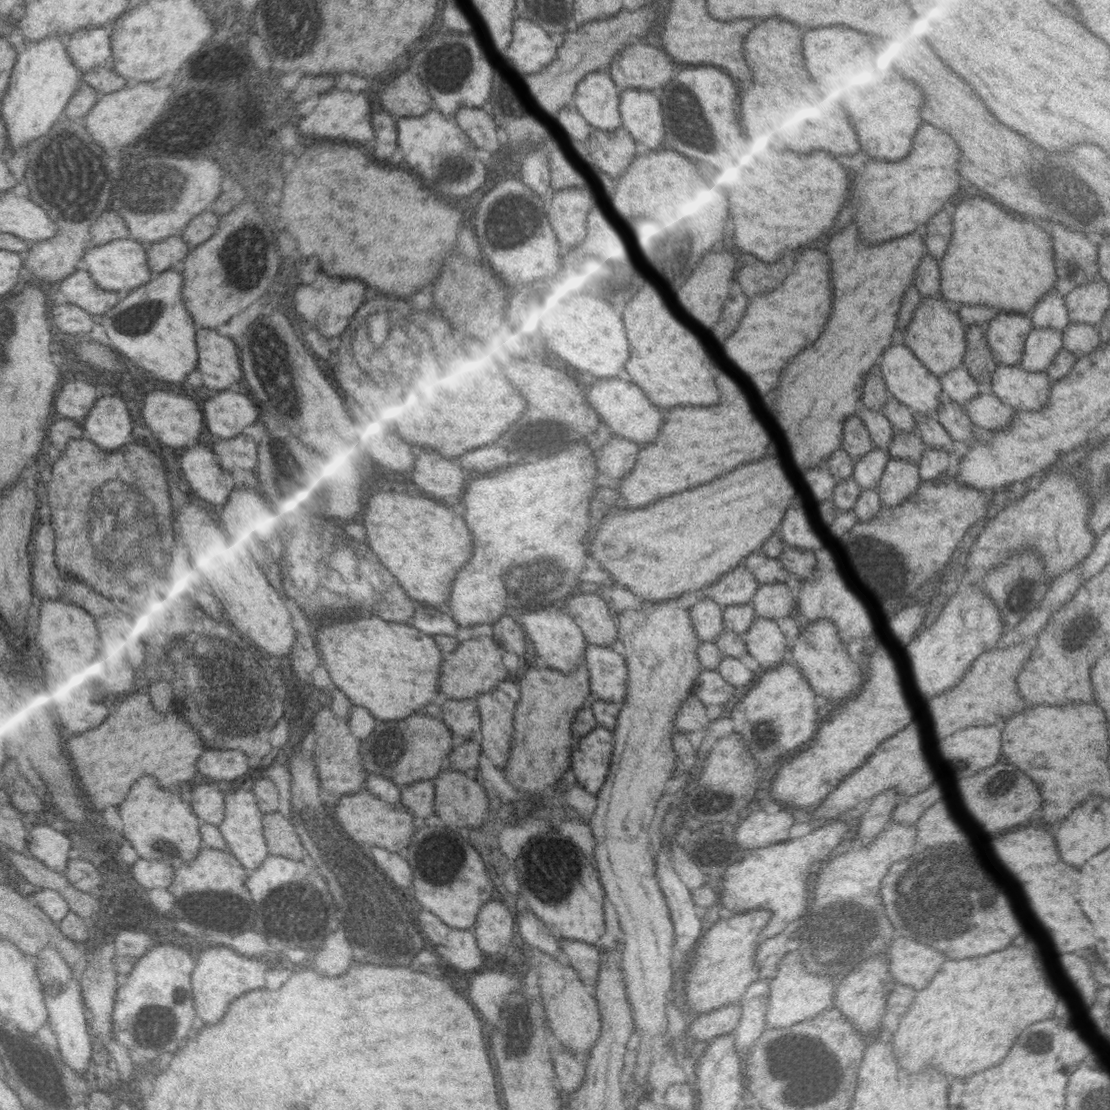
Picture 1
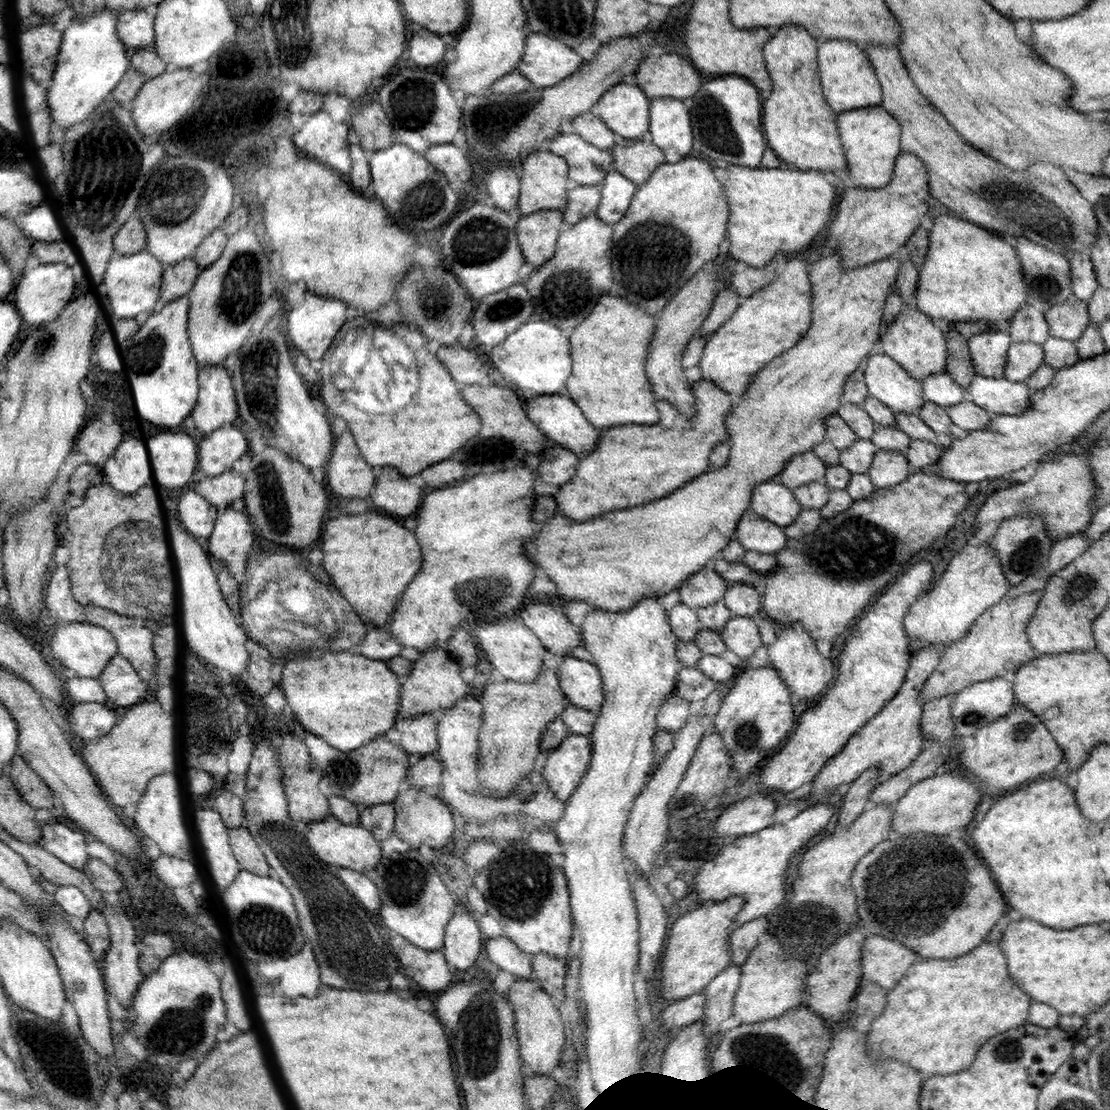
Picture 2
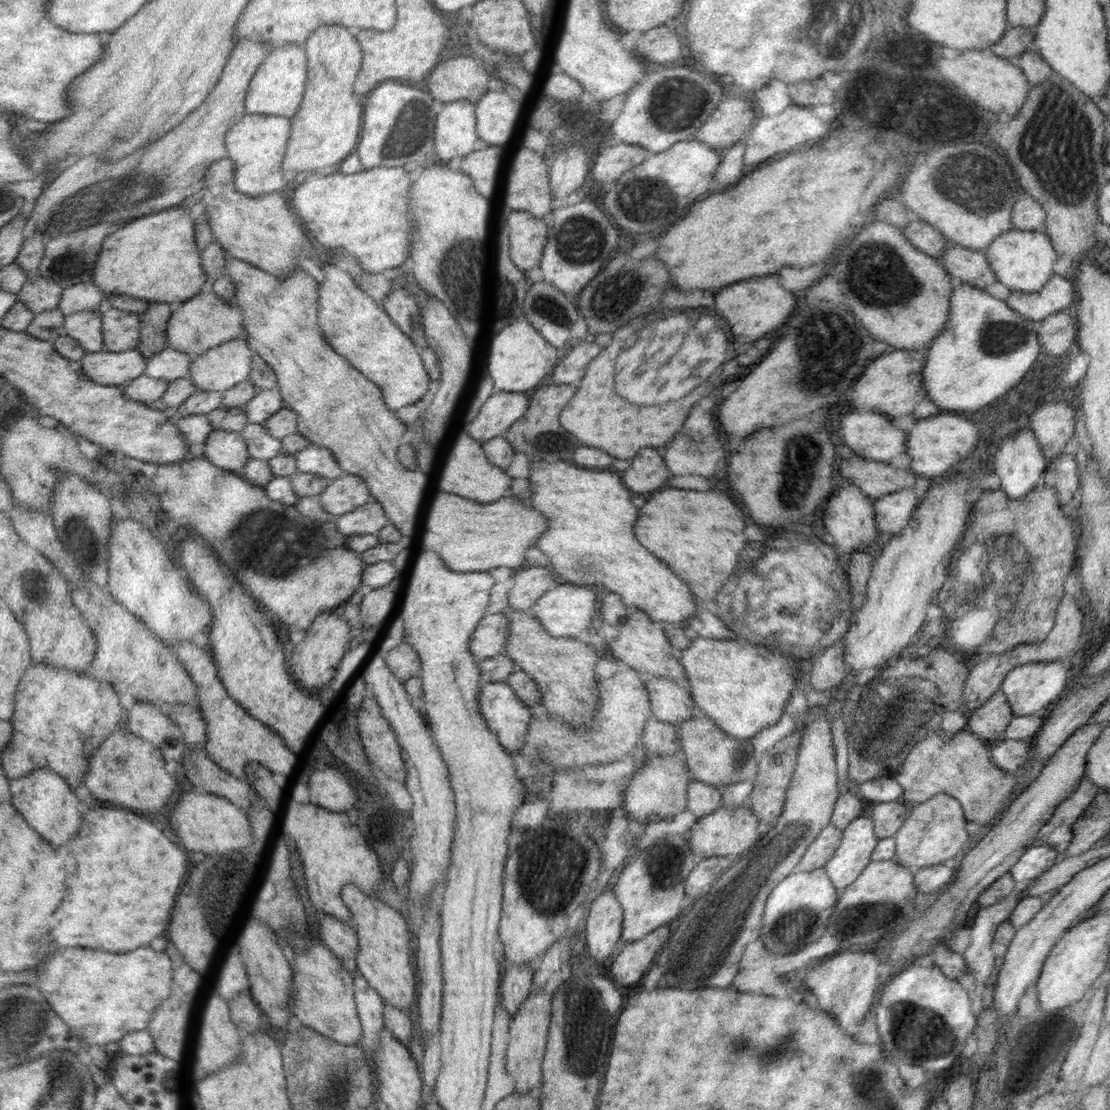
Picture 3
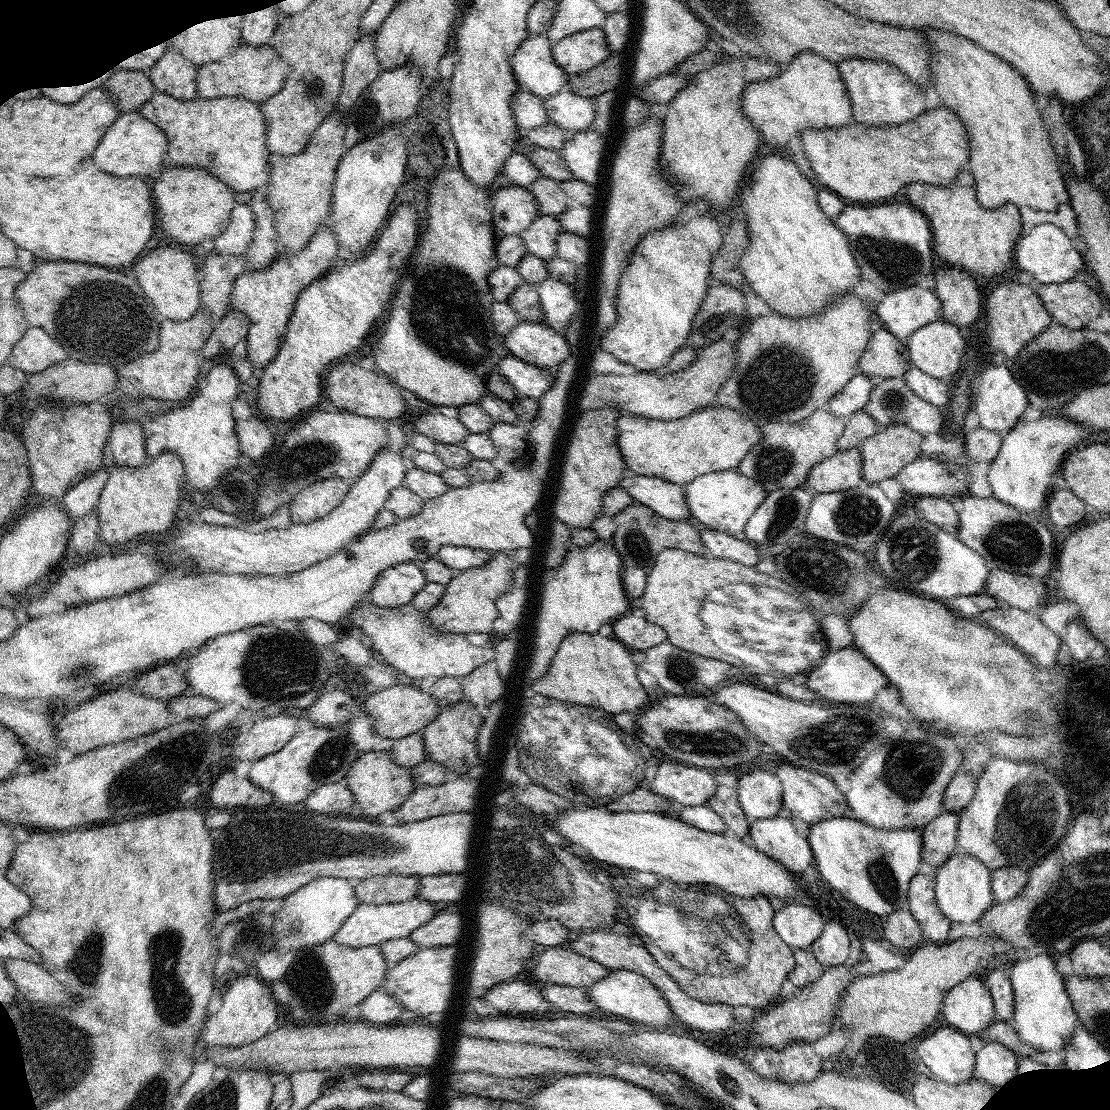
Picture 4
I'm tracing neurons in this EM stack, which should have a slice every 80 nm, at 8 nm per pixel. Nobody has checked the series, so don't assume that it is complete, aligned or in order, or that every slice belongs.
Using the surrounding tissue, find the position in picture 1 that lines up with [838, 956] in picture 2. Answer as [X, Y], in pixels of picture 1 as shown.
[875, 958]

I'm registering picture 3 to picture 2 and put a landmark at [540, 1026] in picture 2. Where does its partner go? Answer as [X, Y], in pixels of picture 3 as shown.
[530, 1031]

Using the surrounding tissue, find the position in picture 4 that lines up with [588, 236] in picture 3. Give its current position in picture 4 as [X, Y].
[863, 520]

